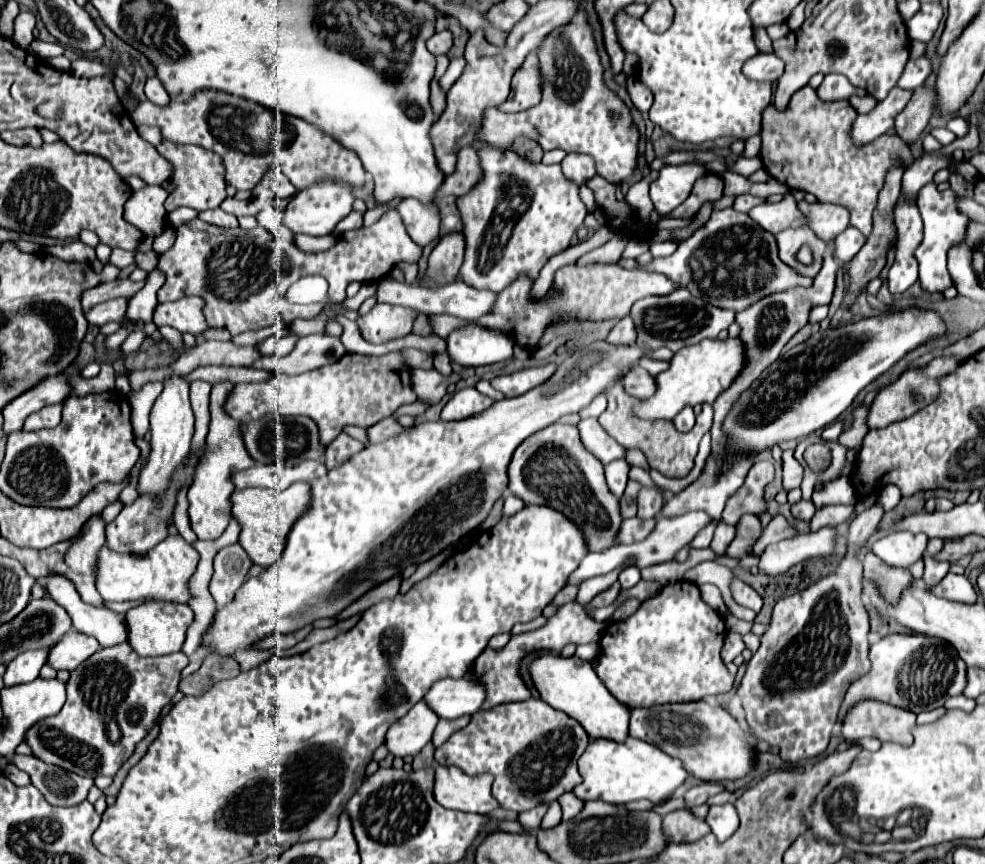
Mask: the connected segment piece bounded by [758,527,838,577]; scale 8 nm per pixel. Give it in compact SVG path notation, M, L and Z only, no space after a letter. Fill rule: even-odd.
M822 527L820 531L810 531L794 539L768 545L758 561L758 571L768 577L778 577L796 563L816 557L830 557L834 553L836 539L836 527Z

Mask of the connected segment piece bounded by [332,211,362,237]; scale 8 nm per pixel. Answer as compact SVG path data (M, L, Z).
M352 211L344 221L340 221L338 225L336 225L336 229L334 229L334 237L338 237L340 233L344 233L344 231L350 231L350 229L360 229L362 227L362 213L358 213L358 211Z

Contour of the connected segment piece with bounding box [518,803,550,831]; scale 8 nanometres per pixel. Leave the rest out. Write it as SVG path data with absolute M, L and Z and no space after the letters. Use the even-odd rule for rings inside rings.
M544 803L544 805L540 805L540 807L528 809L528 811L520 813L518 821L520 821L528 831L534 831L534 829L538 829L538 827L540 827L540 821L542 821L544 813L548 811L548 807L550 807L550 805L546 805L546 803Z

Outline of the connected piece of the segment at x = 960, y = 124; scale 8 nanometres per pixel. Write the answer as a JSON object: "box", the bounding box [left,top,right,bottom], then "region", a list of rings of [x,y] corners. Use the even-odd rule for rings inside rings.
{"box":[946,117,968,137],"region":[[[954,117],[954,119],[950,119],[946,123],[946,129],[950,129],[956,137],[964,137],[966,131],[968,131],[968,125],[966,125],[966,121],[962,117]]]}

